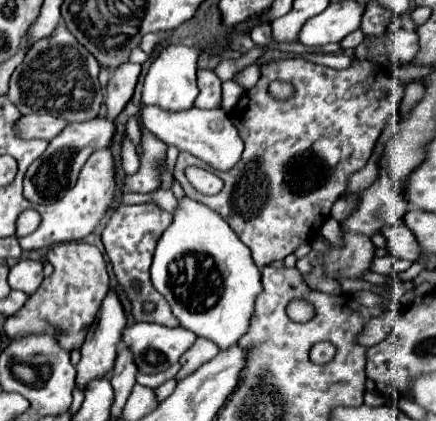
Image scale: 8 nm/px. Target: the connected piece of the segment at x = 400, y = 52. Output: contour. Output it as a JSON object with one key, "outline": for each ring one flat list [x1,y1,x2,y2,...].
{"outline":[[396,31,392,35,392,55,398,63,410,63,414,59,414,51,418,51,418,35,410,31]]}

